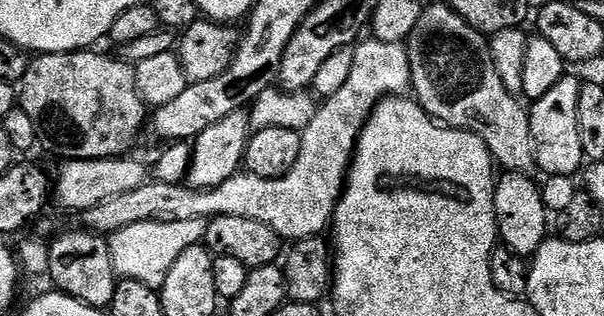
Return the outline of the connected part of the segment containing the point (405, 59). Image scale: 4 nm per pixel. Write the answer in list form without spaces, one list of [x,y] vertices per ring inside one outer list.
[[[373,37],[366,38],[354,47],[352,73],[348,73],[348,81],[344,81],[341,89],[332,93],[332,97],[315,110],[312,121],[301,131],[300,157],[296,157],[296,165],[292,165],[284,177],[265,179],[239,173],[224,181],[224,185],[216,185],[216,189],[207,191],[154,179],[140,185],[140,189],[132,189],[132,193],[120,193],[120,197],[114,197],[112,201],[92,205],[92,209],[81,212],[81,226],[96,235],[109,237],[120,229],[128,229],[128,225],[140,225],[144,221],[209,221],[217,215],[227,215],[264,221],[264,225],[268,225],[286,241],[322,235],[325,227],[327,230],[331,226],[342,188],[346,186],[350,160],[354,158],[354,151],[358,147],[358,135],[374,106],[387,97],[401,96],[412,87],[410,58],[405,46]]]

